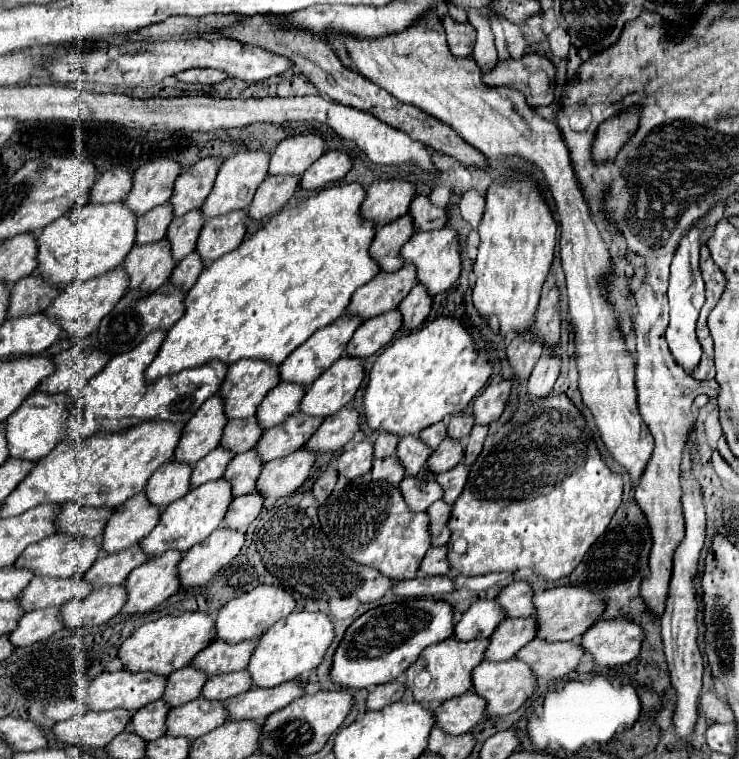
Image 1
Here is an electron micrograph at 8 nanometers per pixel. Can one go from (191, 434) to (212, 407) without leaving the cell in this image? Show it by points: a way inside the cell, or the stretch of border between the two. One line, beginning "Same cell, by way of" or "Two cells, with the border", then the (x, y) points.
Same cell, by way of (195, 438), (207, 426)

